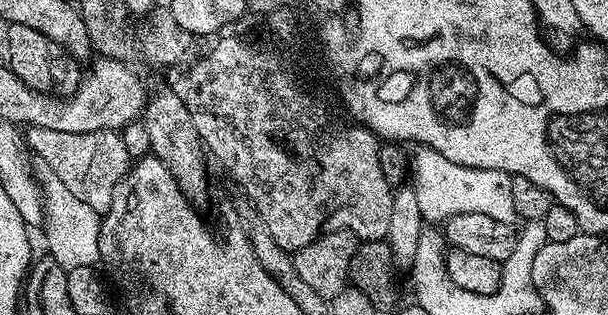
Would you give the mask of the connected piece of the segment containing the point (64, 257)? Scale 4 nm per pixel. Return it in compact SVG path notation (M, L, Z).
M42 167L37 170L38 184L42 186L42 208L44 210L44 230L49 256L67 271L72 268L97 266L100 255L100 220L99 210L88 203L76 199L54 172Z

